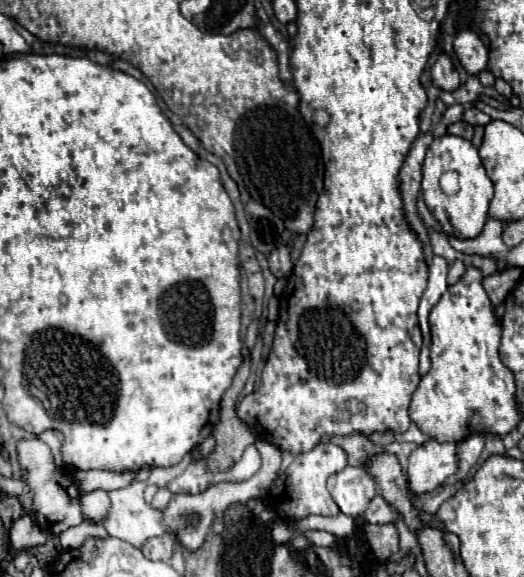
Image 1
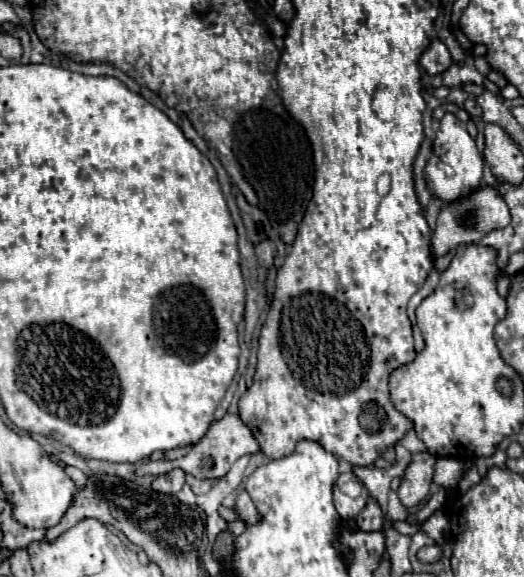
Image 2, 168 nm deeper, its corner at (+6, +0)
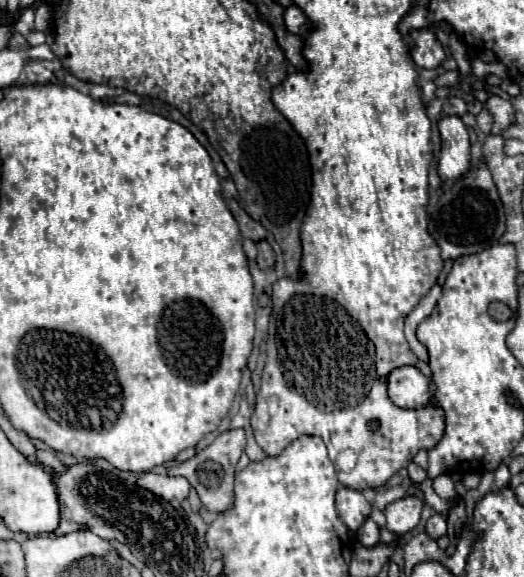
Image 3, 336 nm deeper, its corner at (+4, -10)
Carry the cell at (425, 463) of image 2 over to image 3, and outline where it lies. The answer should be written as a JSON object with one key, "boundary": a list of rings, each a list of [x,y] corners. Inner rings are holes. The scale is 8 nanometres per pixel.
{"boundary":[[[409,496],[399,502],[393,502],[391,506],[387,506],[387,510],[383,510],[385,528],[389,532],[395,532],[397,536],[411,532],[419,524],[421,508],[423,508],[423,502],[417,496]]]}

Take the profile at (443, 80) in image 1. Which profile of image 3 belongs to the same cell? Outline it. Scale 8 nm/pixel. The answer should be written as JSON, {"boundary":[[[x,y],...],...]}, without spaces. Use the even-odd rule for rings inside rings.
{"boundary":[[[429,28],[411,30],[413,46],[411,46],[411,58],[421,68],[437,68],[445,60],[445,52],[441,42],[435,38],[435,34]]]}

